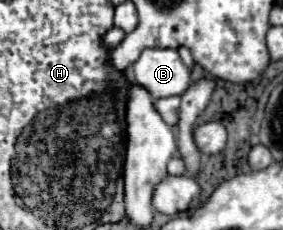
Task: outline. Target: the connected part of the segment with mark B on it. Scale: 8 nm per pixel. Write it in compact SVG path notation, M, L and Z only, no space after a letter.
M145 49L141 57L131 67L133 81L141 83L155 99L159 97L171 97L171 95L183 95L185 87L191 83L191 69L181 61L177 49Z

